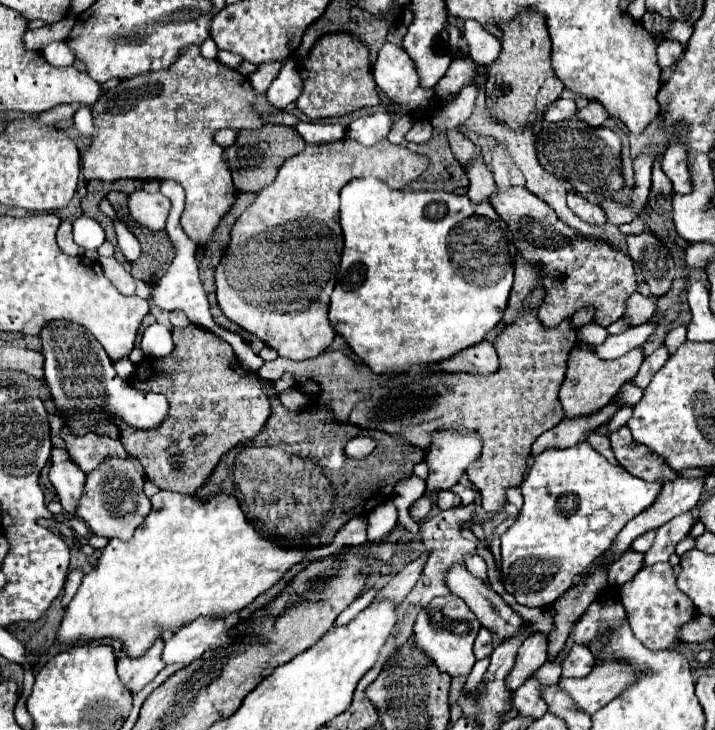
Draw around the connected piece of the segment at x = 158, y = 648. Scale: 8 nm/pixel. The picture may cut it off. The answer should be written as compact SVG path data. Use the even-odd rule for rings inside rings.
M156 640L154 646L140 658L132 660L122 652L122 658L118 660L118 676L122 680L122 684L132 692L140 692L148 682L152 682L156 678L156 674L164 668L160 654L162 654L164 642Z

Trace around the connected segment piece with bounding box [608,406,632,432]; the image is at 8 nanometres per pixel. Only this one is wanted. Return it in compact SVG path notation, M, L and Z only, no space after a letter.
M628 406L620 408L620 410L612 416L612 420L608 422L608 432L616 432L618 428L622 428L622 426L630 420L630 416L632 416L632 408L628 408Z

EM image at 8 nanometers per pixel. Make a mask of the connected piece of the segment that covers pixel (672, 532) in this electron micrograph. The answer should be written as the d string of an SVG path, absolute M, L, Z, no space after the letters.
M690 512L672 518L670 522L666 522L664 526L660 526L656 530L656 540L652 544L652 548L644 554L644 566L652 566L656 562L668 562L668 558L674 554L676 544L690 532L692 524L698 518L694 518Z

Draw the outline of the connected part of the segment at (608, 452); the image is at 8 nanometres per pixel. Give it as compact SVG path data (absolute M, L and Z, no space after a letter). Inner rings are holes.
M588 432L588 436L586 436L586 442L594 448L594 450L598 450L602 456L606 456L612 464L618 464L616 462L616 458L614 458L614 454L612 454L612 448L610 448L610 440L608 440L608 436L604 436L604 434L598 434L598 432Z

